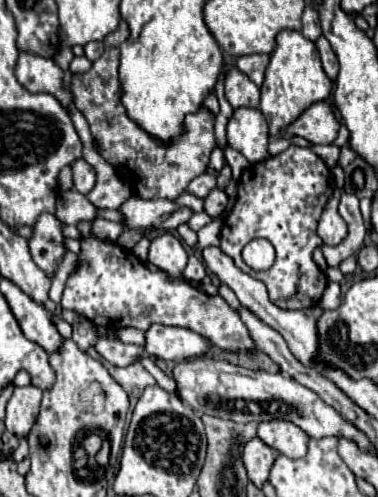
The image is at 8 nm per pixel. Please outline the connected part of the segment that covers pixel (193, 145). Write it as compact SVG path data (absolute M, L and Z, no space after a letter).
M122 20L114 32L104 38L104 54L92 62L92 68L84 74L72 76L72 92L76 108L84 114L90 124L90 132L98 144L98 154L112 164L132 186L136 196L156 200L176 200L186 192L186 186L200 174L206 172L210 154L216 146L214 138L214 114L200 108L196 114L188 114L184 120L186 132L168 144L154 140L142 128L138 128L128 116L120 102L120 80L118 80L118 58L120 44L128 38L128 24Z

